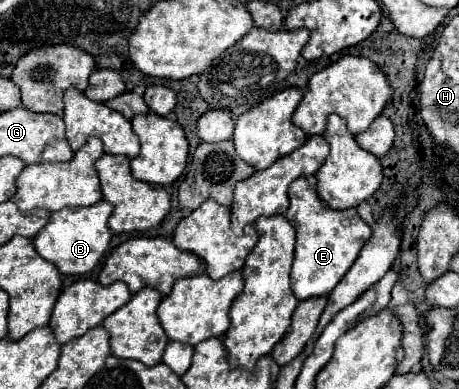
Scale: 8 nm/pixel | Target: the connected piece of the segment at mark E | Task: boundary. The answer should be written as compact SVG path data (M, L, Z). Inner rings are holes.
M299 177L289 187L289 209L285 213L295 227L295 259L291 267L291 289L299 301L319 295L329 295L349 271L361 247L371 237L371 227L357 215L357 209L331 209L317 195L315 177Z

